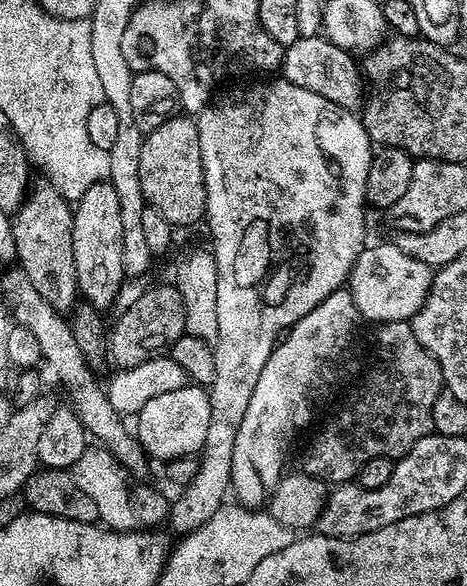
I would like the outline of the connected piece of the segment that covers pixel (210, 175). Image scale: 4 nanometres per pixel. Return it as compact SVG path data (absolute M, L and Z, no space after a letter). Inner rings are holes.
M277 77L269 83L248 83L245 87L236 87L233 91L228 91L225 95L217 94L215 98L209 102L208 106L203 111L199 112L196 128L198 129L198 145L202 149L202 169L204 170L204 180L206 181L206 209L204 210L204 219L208 223L208 231L212 234L212 244L210 250L216 264L218 265L218 333L212 347L212 356L214 357L214 381L207 388L208 396L210 397L210 426L206 428L206 441L204 447L198 453L200 464L198 465L198 473L194 473L194 481L190 481L190 485L186 485L179 492L177 499L173 498L170 503L170 527L179 533L187 533L202 526L206 521L210 521L210 517L214 517L214 513L218 513L218 509L224 506L230 495L232 485L232 462L234 461L234 441L238 437L238 428L242 426L242 417L246 417L246 405L250 405L250 396L254 394L254 385L258 385L258 373L262 373L262 369L266 366L266 361L270 357L270 353L276 348L278 340L287 332L289 327L293 327L295 323L302 317L306 317L306 313L310 313L310 309L314 309L322 301L326 301L326 297L330 297L330 293L341 290L347 284L348 276L352 274L352 266L354 261L358 261L358 257L362 254L366 246L364 240L364 207L366 208L366 173L370 169L370 161L374 154L374 144L371 136L368 135L368 128L364 126L363 118L359 114L356 115L352 111L347 111L347 106L330 101L324 95L320 95L317 91L311 91L309 87L303 87L297 83L292 83L290 80Z

